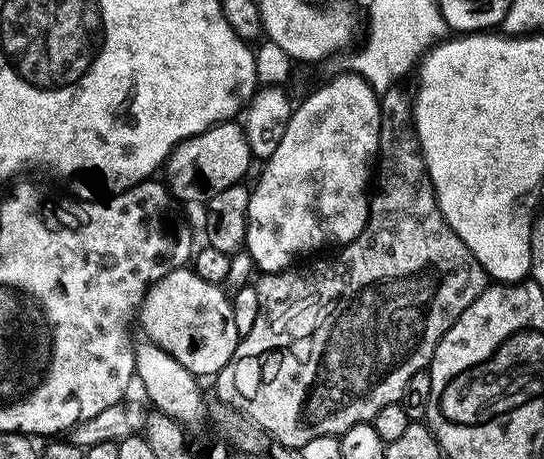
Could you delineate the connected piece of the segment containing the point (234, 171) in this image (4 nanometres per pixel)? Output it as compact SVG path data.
M236 120L220 121L199 135L189 137L173 149L169 160L163 166L164 180L167 182L170 193L178 202L210 201L219 191L227 191L227 187L240 185L246 179L245 172L249 164L254 164L253 152L245 138L245 130Z

